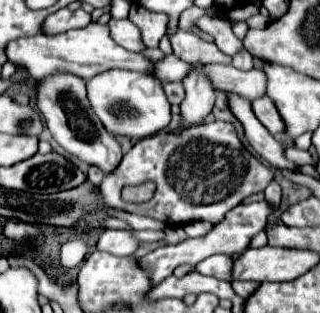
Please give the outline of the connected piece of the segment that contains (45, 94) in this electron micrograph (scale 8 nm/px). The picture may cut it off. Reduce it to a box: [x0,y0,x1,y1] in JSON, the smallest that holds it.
[36,74,122,174]

